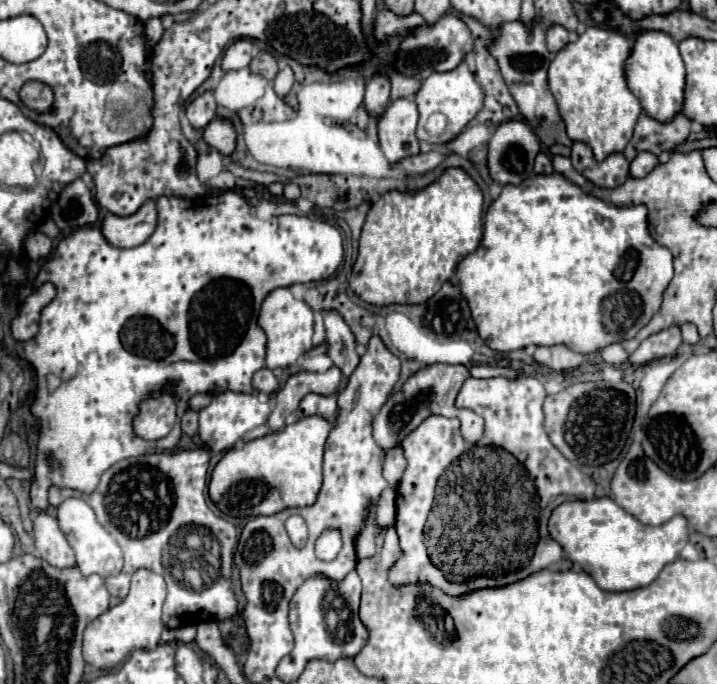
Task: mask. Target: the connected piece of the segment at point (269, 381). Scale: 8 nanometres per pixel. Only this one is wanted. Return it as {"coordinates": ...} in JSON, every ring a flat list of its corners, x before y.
{"coordinates":[[260,368,254,376,252,376,252,386,256,392,264,392,264,394,272,394,278,390,278,380,274,376,274,372,270,368]]}

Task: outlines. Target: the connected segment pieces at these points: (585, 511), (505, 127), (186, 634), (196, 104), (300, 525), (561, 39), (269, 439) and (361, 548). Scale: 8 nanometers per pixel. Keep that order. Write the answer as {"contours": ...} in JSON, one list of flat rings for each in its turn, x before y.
{"contours":[[[612,498,562,502,554,508,548,528,552,538,562,544,568,558,580,564,600,588,610,592,648,586,666,564,672,564,672,560,680,556,690,534,684,516,674,516,662,526,646,526]],[[508,120,500,124,488,144,488,170,494,182,520,184,534,174,534,158,540,152,540,140,528,120]],[[182,626,182,628,176,628,176,640,188,644,188,642,194,642,196,638,196,626]],[[204,92,204,94,196,96,186,108,186,118,190,120,192,128,206,128,216,118,214,94]],[[290,516,290,518,286,520,286,530,288,530,288,536,290,536,292,544,294,544,296,548,304,548,306,538,308,538,306,522,304,522,300,516]],[[554,24,552,28,546,28,546,44,548,44,548,50,550,52,558,52,560,48,564,48,568,44,568,30,560,24]],[[308,416,280,432,248,442,240,450,228,450,212,472,210,498,222,512,232,516,276,514,282,508,314,504,323,481,324,444,334,426,334,420]],[[366,516,364,528,356,538,356,556,358,560,364,560,374,554,376,554,376,522,368,522,368,516]]]}

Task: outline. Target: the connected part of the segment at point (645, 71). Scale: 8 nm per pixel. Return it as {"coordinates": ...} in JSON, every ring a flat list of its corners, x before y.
{"coordinates":[[642,32,626,60,626,80,630,92,640,100,644,112,660,122,682,112,684,102,684,62,678,44,666,32]]}

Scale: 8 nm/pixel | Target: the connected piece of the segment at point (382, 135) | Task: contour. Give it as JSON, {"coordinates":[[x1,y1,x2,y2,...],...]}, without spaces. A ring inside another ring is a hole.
{"coordinates":[[400,98,386,108,384,116,378,120,378,138,380,148,390,164,420,152,416,126,418,110,414,102]]}

